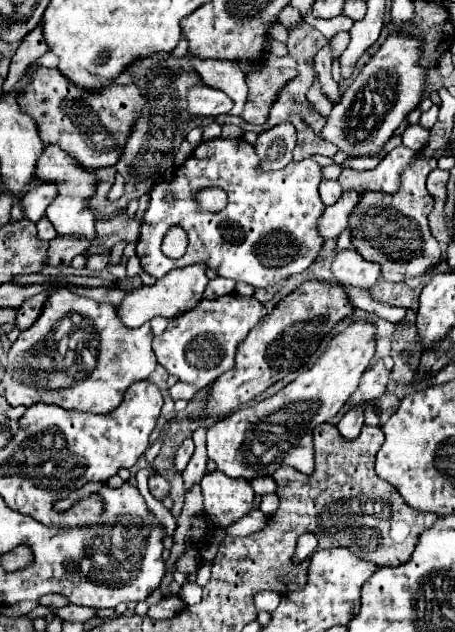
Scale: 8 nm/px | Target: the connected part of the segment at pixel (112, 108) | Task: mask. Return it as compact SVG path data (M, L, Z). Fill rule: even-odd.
M38 69L26 93L20 95L20 107L34 117L44 143L58 143L84 167L98 169L120 161L126 139L146 107L146 97L134 85L112 85L102 93L86 93L62 79L58 69Z

